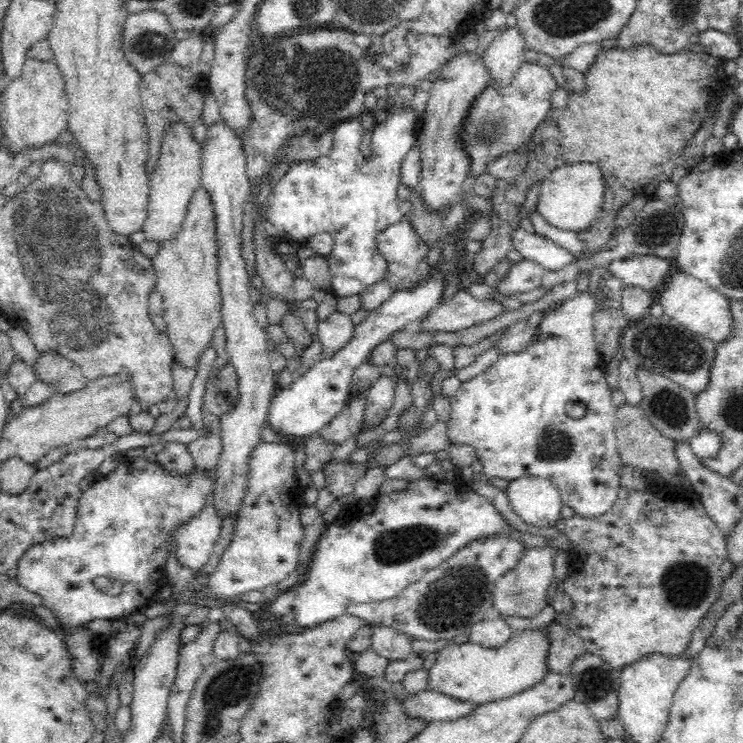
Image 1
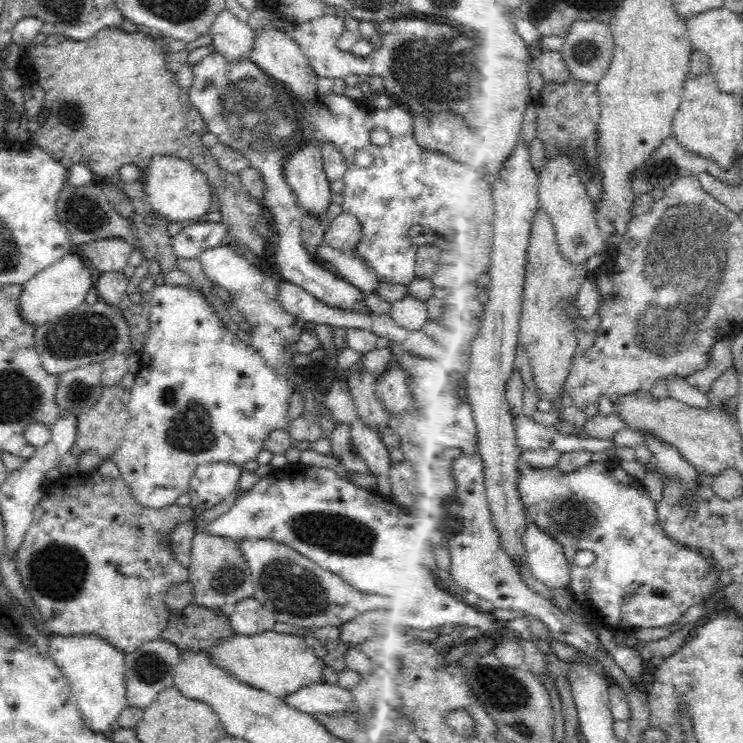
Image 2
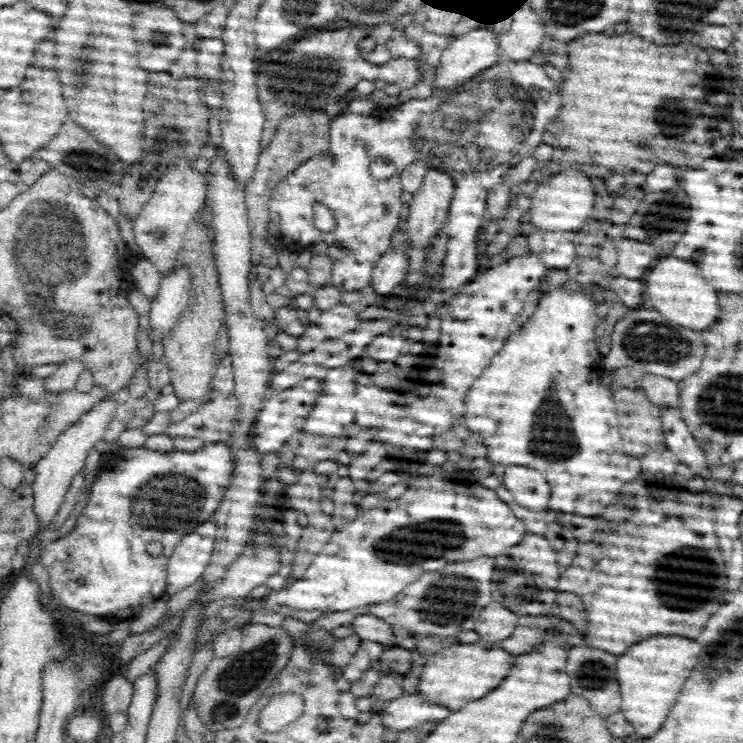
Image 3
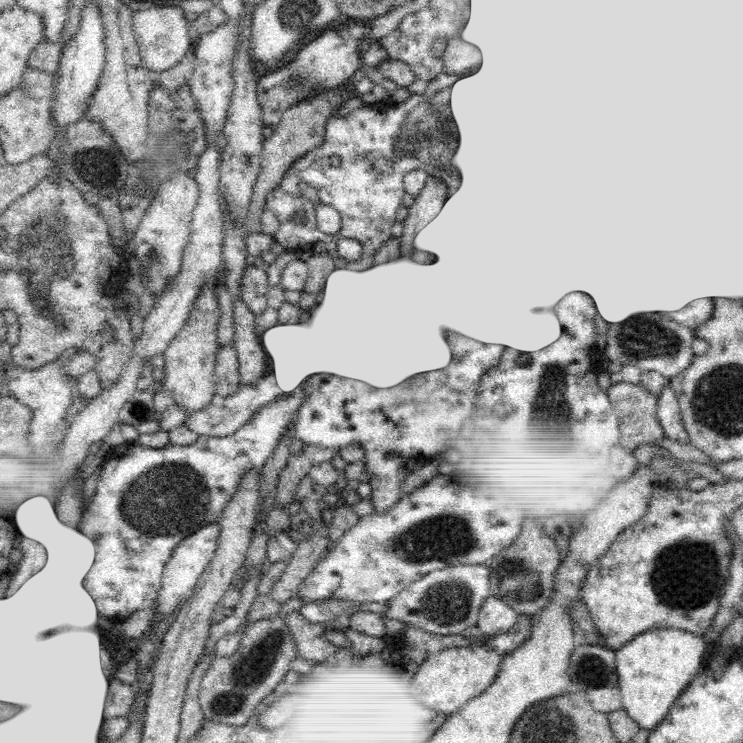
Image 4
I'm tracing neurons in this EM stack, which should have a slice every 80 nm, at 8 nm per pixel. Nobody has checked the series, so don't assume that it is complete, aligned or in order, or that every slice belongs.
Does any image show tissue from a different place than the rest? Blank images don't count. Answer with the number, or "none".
none

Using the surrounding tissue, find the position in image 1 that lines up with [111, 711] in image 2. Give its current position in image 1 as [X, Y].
[633, 721]

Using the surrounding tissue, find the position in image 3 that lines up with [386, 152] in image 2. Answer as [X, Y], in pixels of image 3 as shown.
[358, 162]

